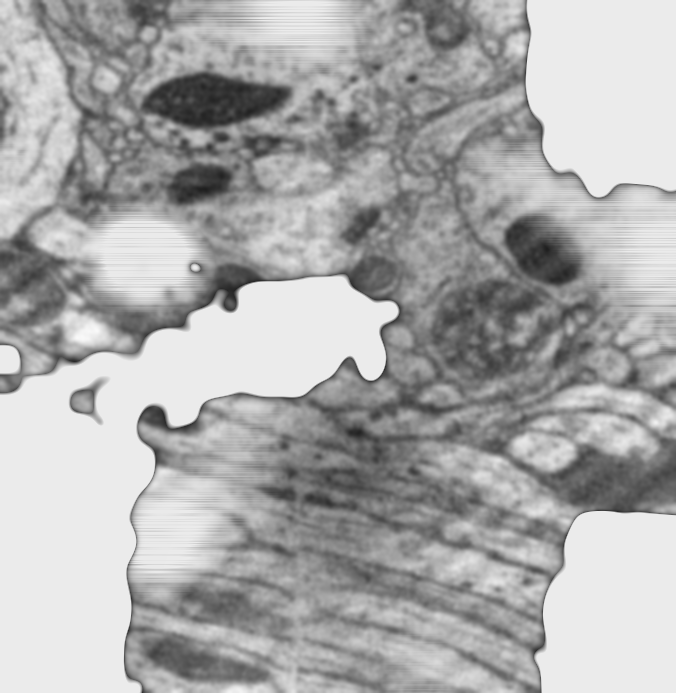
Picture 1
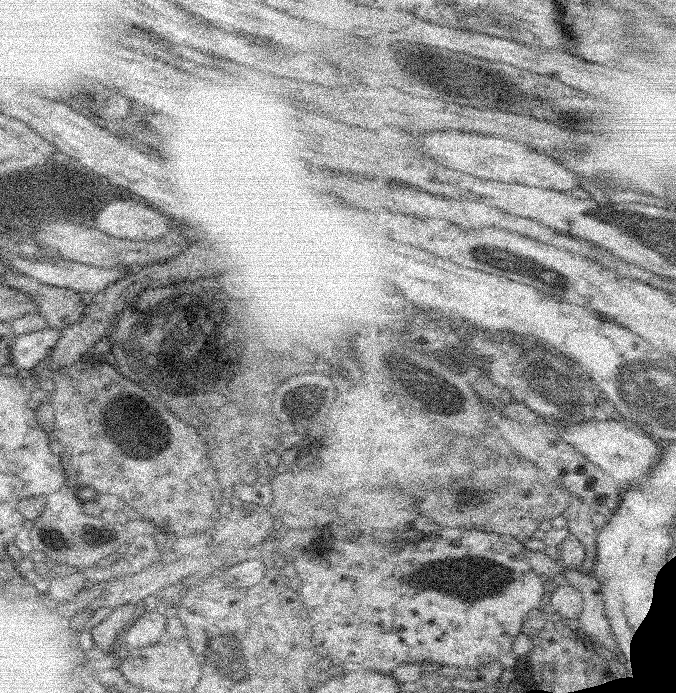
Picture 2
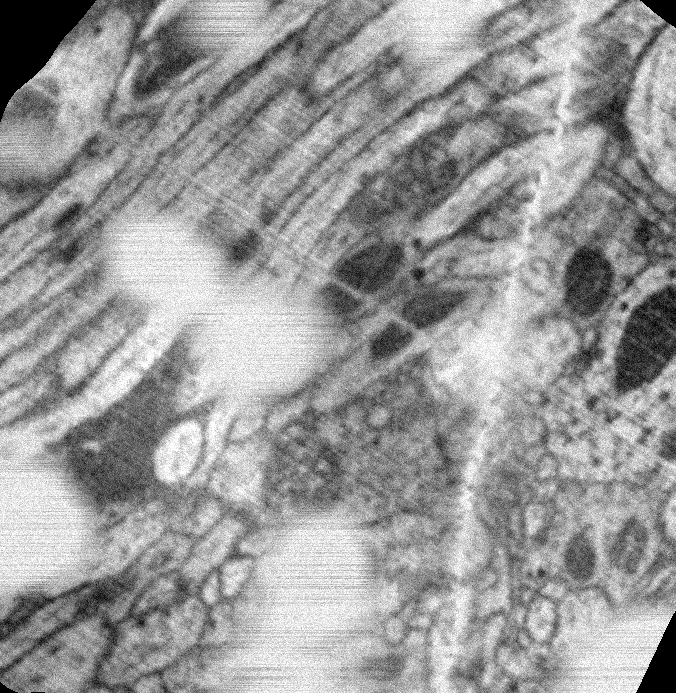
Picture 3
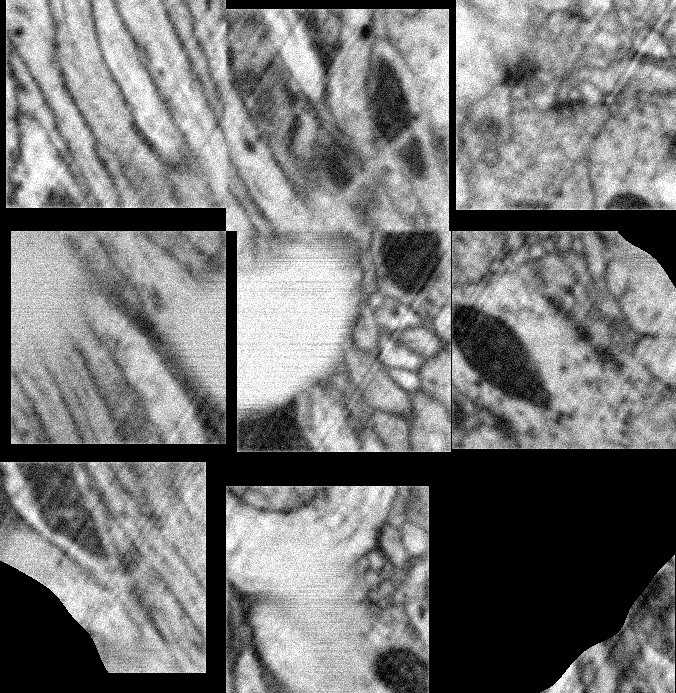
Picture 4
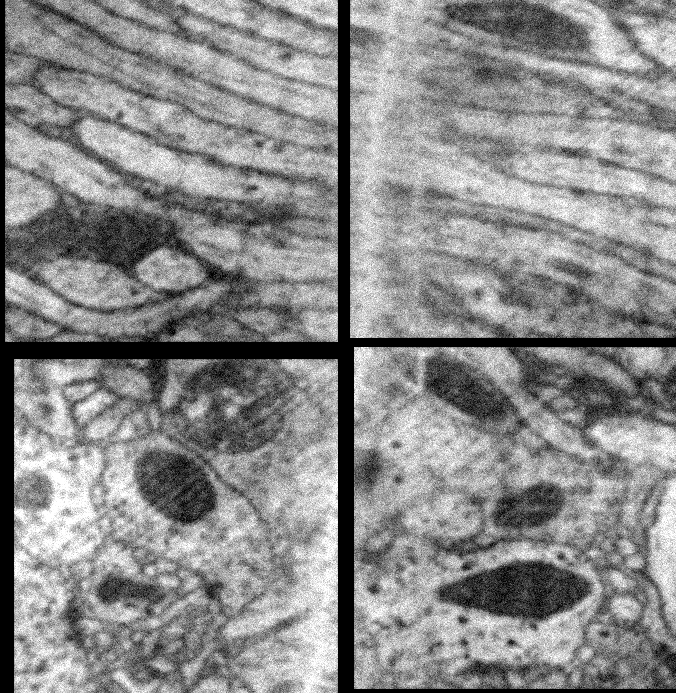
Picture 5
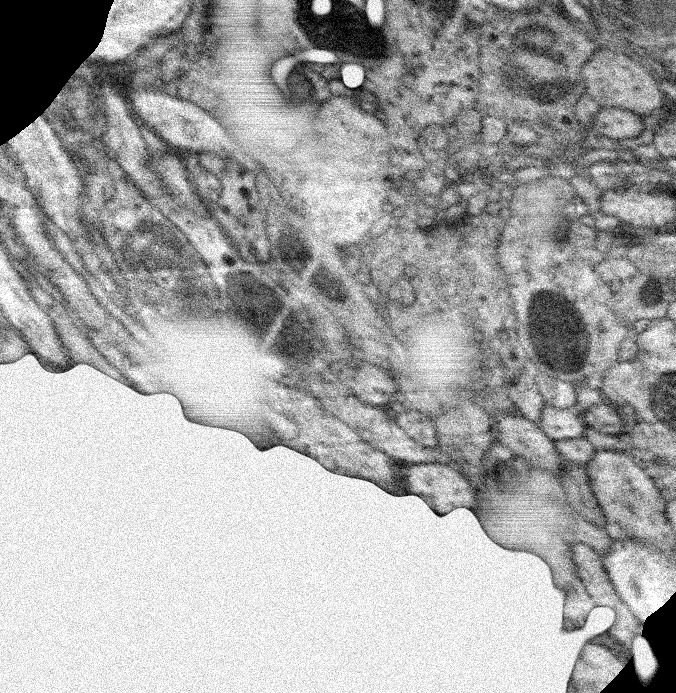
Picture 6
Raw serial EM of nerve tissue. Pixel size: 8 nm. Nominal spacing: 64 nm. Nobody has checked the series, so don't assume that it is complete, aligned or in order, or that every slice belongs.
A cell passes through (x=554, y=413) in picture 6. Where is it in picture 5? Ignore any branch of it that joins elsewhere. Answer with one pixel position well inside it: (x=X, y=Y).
(x=82, y=411)

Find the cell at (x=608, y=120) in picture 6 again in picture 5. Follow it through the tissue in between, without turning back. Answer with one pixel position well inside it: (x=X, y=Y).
(x=214, y=691)

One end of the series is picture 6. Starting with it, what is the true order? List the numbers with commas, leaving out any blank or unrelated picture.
6, 3, 4, 5, 1, 2

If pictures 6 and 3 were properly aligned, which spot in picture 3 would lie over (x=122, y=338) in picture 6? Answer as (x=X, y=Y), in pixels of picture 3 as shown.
(x=344, y=134)

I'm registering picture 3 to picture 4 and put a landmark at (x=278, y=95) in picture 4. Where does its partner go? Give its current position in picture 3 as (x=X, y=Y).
(x=419, y=193)

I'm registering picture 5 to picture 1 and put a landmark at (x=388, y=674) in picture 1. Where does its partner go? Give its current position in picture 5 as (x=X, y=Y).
(x=316, y=43)

